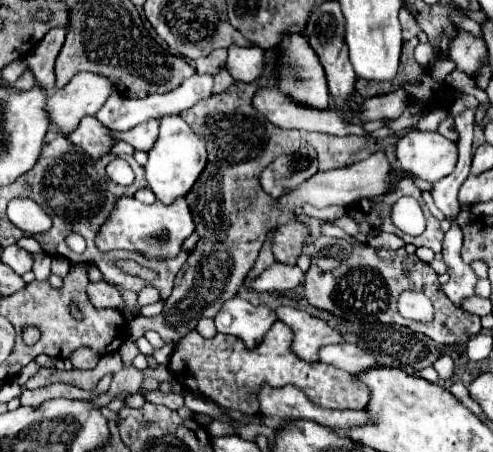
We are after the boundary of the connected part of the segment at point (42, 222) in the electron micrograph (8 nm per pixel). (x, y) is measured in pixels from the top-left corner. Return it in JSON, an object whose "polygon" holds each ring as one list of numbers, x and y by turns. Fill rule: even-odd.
{"polygon":[[15,198,9,201,7,217,15,227,25,233,45,233,51,229,51,219,43,208,29,198]]}

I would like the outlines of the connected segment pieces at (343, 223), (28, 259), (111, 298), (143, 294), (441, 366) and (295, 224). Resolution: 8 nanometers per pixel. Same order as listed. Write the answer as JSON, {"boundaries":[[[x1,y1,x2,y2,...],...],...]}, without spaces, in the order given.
{"boundaries":[[[343,215,343,217,339,217,337,221,333,221,333,225,337,225,337,227,341,227,347,235,359,235,359,227,357,227,357,223,349,217,349,215]],[[11,245,11,247,5,247,1,251,1,263,9,265,17,275,23,275,27,271,31,271,33,267,33,257,31,253,27,253,25,249,17,247,17,245]],[[103,281,89,283,87,285,87,295,89,295,89,301,95,307,113,307,113,309,119,309,119,311,123,311,123,307,125,307,125,301,123,301,121,293,115,287,111,287]],[[146,286,138,293,138,302,133,313,137,315,143,306,158,301,161,301,159,291,153,286]],[[441,355,435,363,433,363,433,369,437,371,437,375,443,379,443,381,449,381,453,377,453,359,449,355]],[[289,221,285,225,277,225,273,231,271,251,279,263,295,265,299,255,303,253,303,245,309,237,309,227,299,221]]]}

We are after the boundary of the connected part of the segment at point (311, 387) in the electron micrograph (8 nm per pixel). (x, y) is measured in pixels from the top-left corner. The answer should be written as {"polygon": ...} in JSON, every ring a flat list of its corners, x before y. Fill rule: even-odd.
{"polygon":[[277,321,277,325,273,325,265,335,265,341,253,351,245,349,243,341,237,337,217,333,213,339,203,339,197,331,191,331,175,347,171,355,171,369,175,371,179,383,183,383,189,391,203,395,221,407,239,409,249,415,259,413,257,391,263,385,273,389,295,385,303,389,311,401,327,409,363,409,369,403,369,389,367,385,361,385,355,375,327,363,309,365,291,351,291,343,293,331,283,321]]}

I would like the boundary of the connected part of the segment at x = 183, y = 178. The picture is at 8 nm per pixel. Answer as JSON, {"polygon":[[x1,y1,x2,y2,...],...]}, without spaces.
{"polygon":[[169,115,161,119,159,137,149,151,149,161,145,165,145,175,149,181,149,189,157,195,157,199,165,205,171,205,177,197,185,197,189,189,195,185,197,175,203,173,207,161,205,141,193,133,193,129,181,119,181,115]]}

